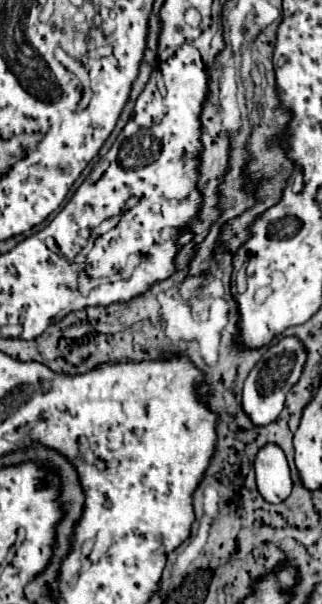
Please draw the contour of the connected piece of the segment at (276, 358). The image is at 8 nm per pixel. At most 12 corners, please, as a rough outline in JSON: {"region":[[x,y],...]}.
{"region":[[285,337],[249,373],[241,407],[269,425],[299,381],[305,349]]}

